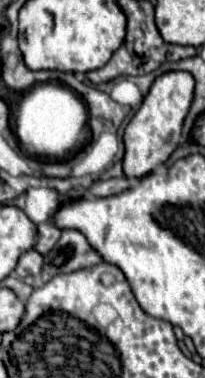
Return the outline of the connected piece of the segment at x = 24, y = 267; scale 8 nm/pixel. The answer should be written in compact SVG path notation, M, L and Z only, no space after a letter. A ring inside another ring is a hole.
M36 249L26 251L26 253L20 257L20 261L18 261L16 273L18 273L20 277L40 275L40 273L42 273L42 255L40 255Z

